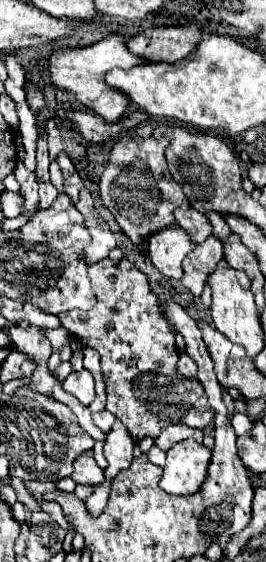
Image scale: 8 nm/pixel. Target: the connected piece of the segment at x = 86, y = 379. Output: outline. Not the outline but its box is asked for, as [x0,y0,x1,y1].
[64,368,94,406]

